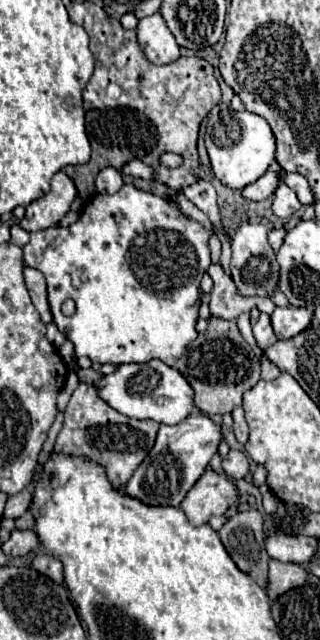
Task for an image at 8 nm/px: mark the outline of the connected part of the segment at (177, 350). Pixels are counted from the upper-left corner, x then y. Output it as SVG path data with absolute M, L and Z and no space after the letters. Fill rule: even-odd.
M122 185L122 189L118 193L112 195L96 195L84 209L82 209L82 217L72 223L70 227L50 227L44 231L36 231L30 233L30 241L28 245L24 245L24 263L32 269L38 269L44 273L46 283L48 283L48 301L50 301L50 311L54 317L54 323L58 327L58 331L62 331L62 335L66 339L70 339L74 343L74 353L76 357L88 357L92 363L112 363L112 365L122 365L122 363L144 363L150 359L160 359L166 365L174 367L174 363L184 355L184 349L188 347L188 343L192 343L198 337L196 331L196 321L198 321L198 305L200 305L200 281L202 275L208 271L210 267L210 247L208 247L208 239L210 233L204 229L202 223L186 217L180 213L180 207L176 201L172 199L162 199L156 197L152 193L140 191L134 185ZM80 271L80 285L74 287L72 285L72 273ZM66 299L74 299L76 303L76 313L72 317L64 317L60 307Z

